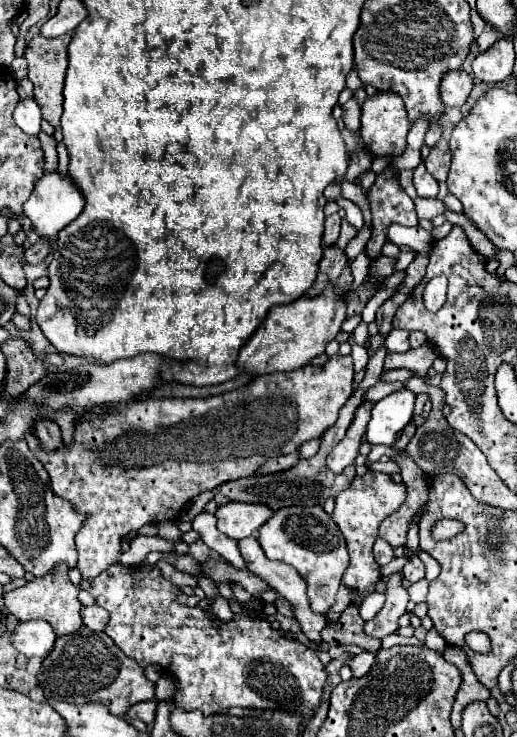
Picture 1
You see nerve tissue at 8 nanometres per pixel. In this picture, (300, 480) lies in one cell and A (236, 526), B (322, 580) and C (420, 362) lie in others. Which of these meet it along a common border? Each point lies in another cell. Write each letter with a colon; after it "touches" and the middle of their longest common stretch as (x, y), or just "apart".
A: touches (253, 503)
B: touches (300, 505)
C: touches (383, 360)

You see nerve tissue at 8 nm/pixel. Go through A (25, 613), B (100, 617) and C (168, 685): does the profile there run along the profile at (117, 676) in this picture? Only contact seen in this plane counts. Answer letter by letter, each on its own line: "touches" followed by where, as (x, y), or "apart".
A: touches (70, 633)
B: touches (91, 630)
C: touches (153, 691)

